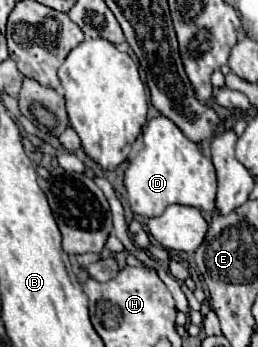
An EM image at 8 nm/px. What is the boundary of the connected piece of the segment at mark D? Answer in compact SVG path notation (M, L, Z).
M158 116L142 130L142 148L126 166L124 186L132 212L142 218L160 216L170 204L184 204L200 208L202 212L212 212L216 200L216 170L172 120Z

